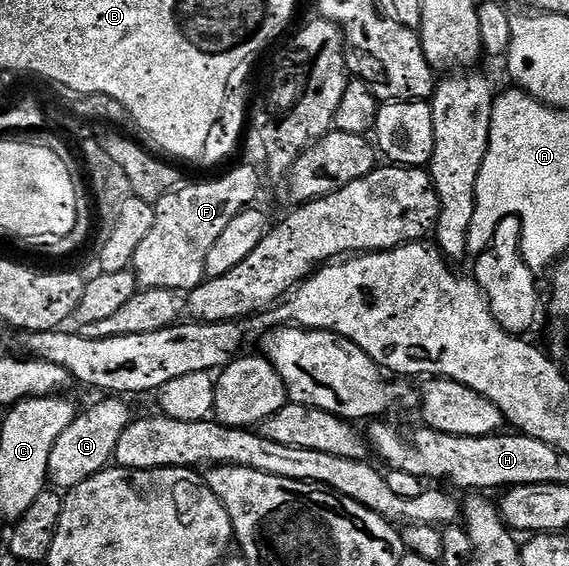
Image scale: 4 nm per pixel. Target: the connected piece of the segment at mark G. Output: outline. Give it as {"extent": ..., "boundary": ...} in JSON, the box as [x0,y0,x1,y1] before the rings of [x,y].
{"extent":[47,396,133,491],"boundary":[[[119,396],[104,397],[104,402],[95,402],[88,410],[80,409],[76,413],[73,424],[57,436],[57,444],[53,444],[53,452],[49,452],[49,472],[47,477],[56,491],[72,490],[77,484],[89,480],[97,472],[108,469],[112,465],[117,440],[121,440],[121,432],[129,428],[133,421],[133,413]]]}

